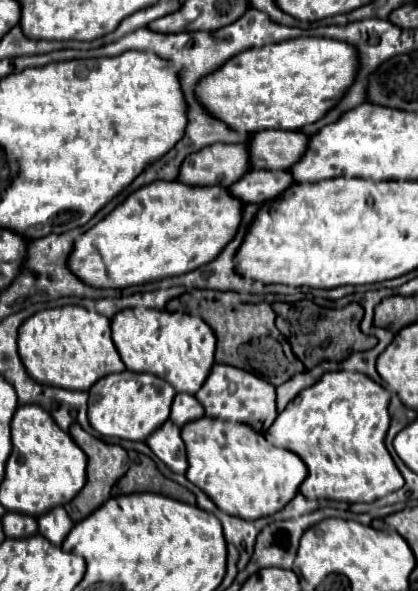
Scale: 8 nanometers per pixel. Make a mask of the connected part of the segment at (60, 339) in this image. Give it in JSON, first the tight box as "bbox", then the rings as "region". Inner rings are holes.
{"bbox":[19,306,125,392],"region":[[[81,306],[49,308],[27,318],[19,328],[19,356],[39,384],[87,392],[99,378],[123,372],[125,364],[111,340],[111,320]]]}

